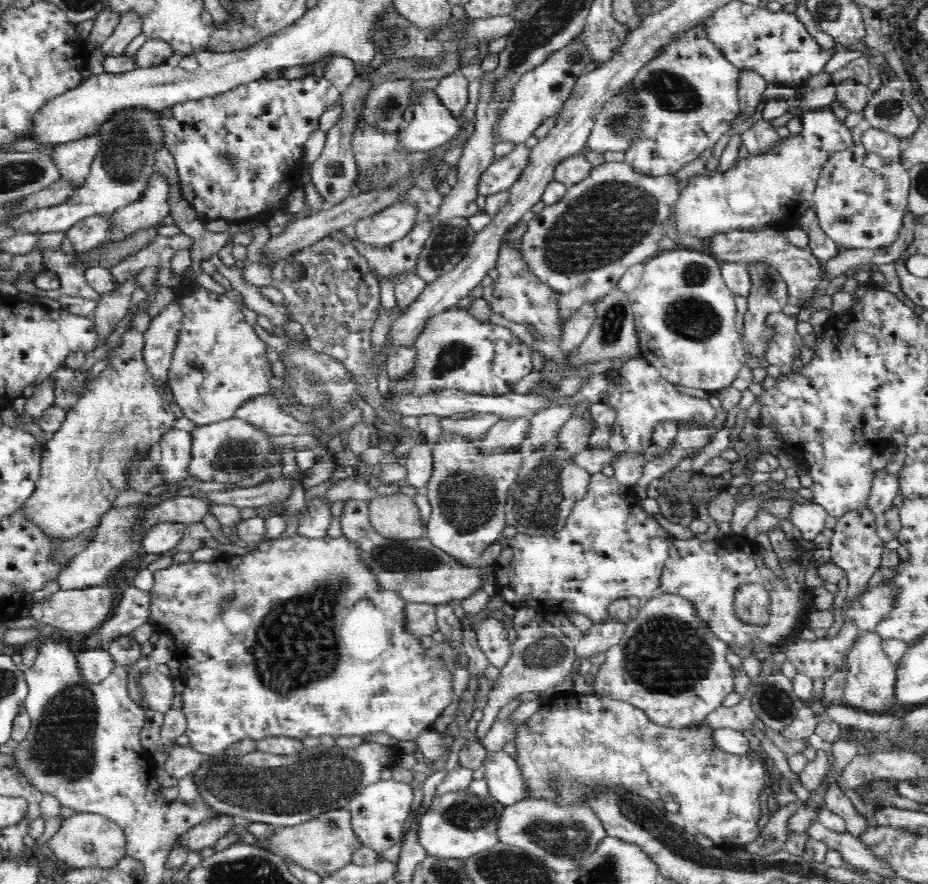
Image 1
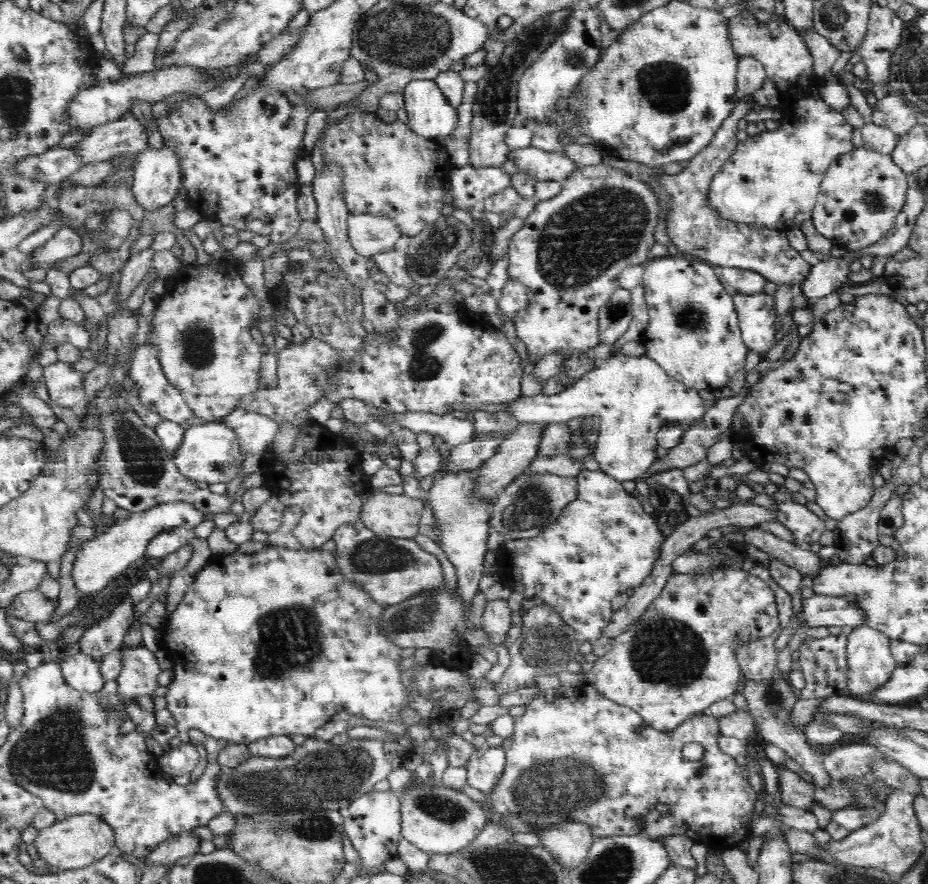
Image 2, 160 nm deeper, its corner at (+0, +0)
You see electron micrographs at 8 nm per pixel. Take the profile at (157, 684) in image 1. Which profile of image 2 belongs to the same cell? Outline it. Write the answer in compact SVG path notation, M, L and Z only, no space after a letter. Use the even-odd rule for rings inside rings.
M143 644L136 647L125 645L120 651L124 655L124 668L117 679L119 694L126 701L137 696L154 698L160 688L158 676L162 672L154 653Z

